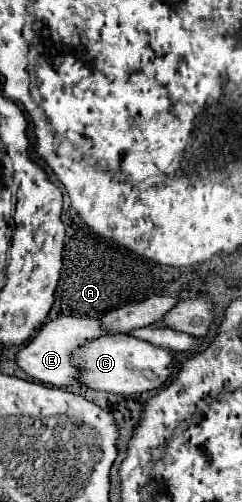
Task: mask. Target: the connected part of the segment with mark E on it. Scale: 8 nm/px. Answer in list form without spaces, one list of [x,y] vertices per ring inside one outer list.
[[[57,317],[53,321],[47,321],[43,329],[31,341],[19,351],[17,363],[19,367],[31,375],[33,379],[55,385],[55,387],[77,387],[79,383],[79,369],[73,363],[75,353],[87,345],[87,341],[99,339],[103,335],[109,335],[107,329],[99,323],[99,319],[81,319],[81,317]]]

